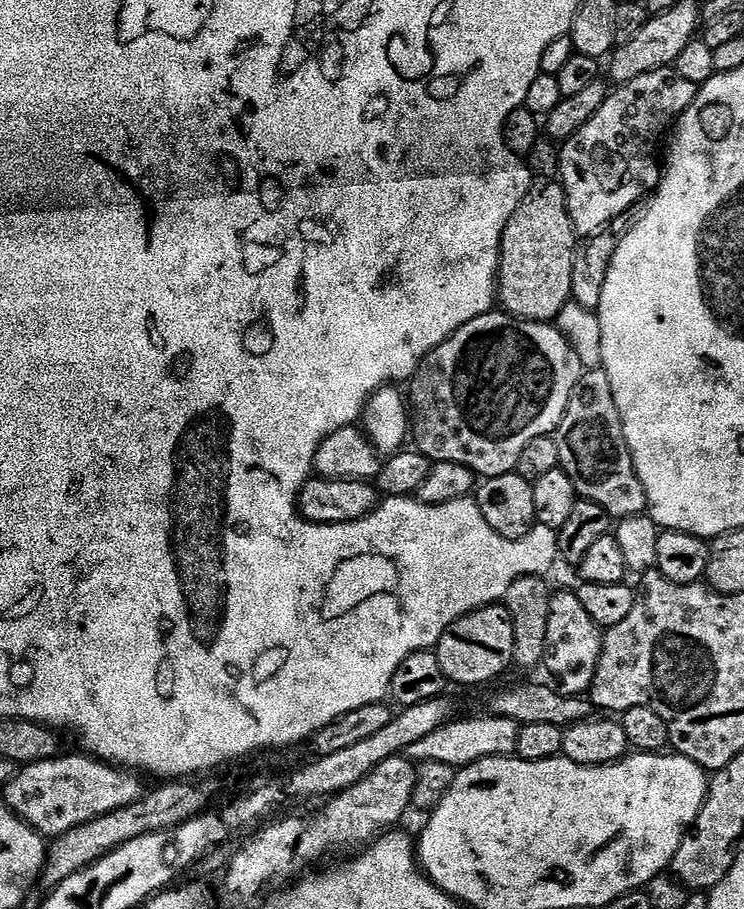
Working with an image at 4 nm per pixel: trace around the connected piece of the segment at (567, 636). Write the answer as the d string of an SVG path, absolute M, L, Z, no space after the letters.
M557 591L550 602L546 668L560 679L559 687L565 696L584 696L591 689L603 645L602 630L594 622L594 618L586 614L586 609L582 602L578 602L575 591Z

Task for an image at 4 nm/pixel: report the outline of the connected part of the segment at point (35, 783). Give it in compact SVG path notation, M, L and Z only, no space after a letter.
M61 754L55 756L53 760L23 765L15 773L13 779L3 786L3 803L7 804L10 811L30 825L35 832L39 832L45 838L55 838L66 834L66 830L74 830L74 826L82 826L90 822L96 816L110 814L114 810L130 806L144 795L146 785L140 781L143 779L135 771L125 770L115 764L105 764L104 761L96 759L91 754L79 755Z

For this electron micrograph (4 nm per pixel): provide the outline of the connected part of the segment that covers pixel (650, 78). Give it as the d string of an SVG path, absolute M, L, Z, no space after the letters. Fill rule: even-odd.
M672 66L642 74L609 91L601 109L576 134L563 141L560 148L559 179L564 185L572 224L581 237L591 238L605 231L611 220L618 219L627 208L645 199L644 191L655 193L662 175L662 145L674 125L694 102L697 91L698 85L686 82L686 78L682 78L682 74L678 74Z

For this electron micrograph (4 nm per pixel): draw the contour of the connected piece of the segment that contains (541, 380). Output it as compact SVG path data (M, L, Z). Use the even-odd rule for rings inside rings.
M493 310L482 314L478 318L474 318L470 322L466 322L466 326L462 326L449 340L443 340L441 344L436 347L428 356L424 357L424 361L420 364L420 368L416 371L415 376L410 381L410 387L412 387L412 393L407 393L406 400L410 405L410 436L414 441L416 439L415 447L422 455L428 457L429 460L435 462L441 460L442 462L458 462L464 464L467 468L472 469L476 473L477 477L487 478L489 476L505 476L508 472L516 472L520 467L520 459L522 458L522 450L526 450L527 444L534 442L534 438L542 438L543 436L551 436L555 433L556 429L560 427L562 418L566 414L566 406L570 402L570 394L574 394L574 386L578 386L578 378L582 371L582 365L578 354L573 350L571 342L560 333L559 327L552 322L541 322L539 320L521 320L519 316L513 316L503 310Z

